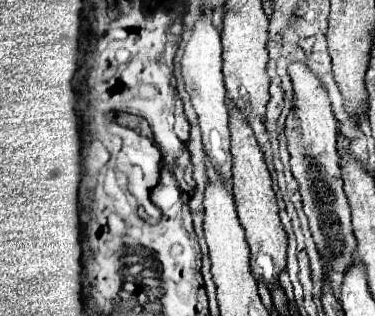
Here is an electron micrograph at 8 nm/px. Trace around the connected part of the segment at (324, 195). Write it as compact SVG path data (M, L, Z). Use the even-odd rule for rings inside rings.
M292 62L288 66L288 76L294 88L294 104L286 118L284 136L290 152L292 174L300 186L298 190L302 196L304 214L308 216L310 232L318 252L334 272L344 272L354 260L356 238L352 234L348 198L342 190L340 156L336 150L336 118L332 114L330 98L322 80L304 62Z

